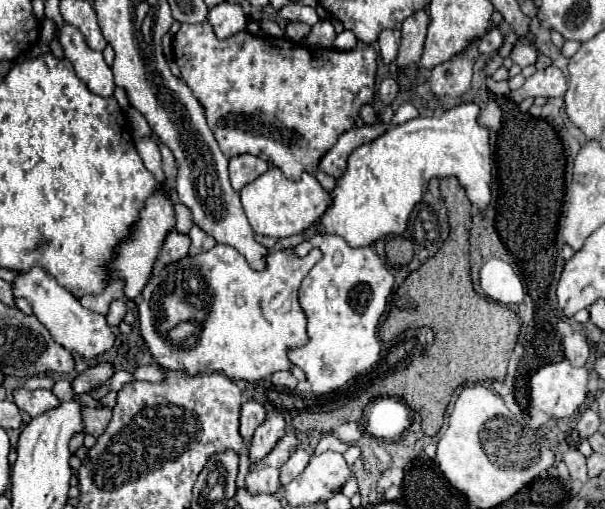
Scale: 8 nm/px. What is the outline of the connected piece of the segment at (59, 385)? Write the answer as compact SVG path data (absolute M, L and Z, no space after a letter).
M61 378L61 380L55 382L55 386L53 386L53 394L55 394L59 400L71 400L71 398L75 398L75 394L71 392L69 380L65 380L65 378Z

